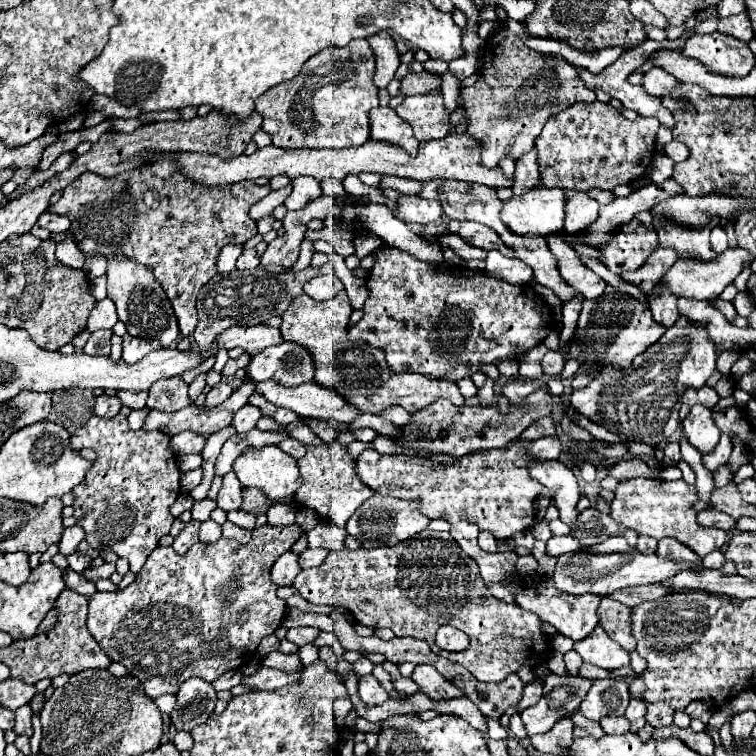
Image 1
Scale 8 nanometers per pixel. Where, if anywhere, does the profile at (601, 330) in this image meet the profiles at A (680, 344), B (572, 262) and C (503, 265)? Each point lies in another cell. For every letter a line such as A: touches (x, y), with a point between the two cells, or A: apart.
A: touches (633, 360)
B: touches (596, 297)
C: apart

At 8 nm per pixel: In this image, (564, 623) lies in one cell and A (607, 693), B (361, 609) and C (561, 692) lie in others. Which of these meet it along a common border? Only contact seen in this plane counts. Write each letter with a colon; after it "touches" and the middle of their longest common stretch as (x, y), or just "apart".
A: apart
B: touches (529, 610)
C: apart

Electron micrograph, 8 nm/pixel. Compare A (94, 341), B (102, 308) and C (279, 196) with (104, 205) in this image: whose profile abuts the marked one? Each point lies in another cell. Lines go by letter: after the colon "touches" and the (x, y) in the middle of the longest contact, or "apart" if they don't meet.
A: apart
B: apart
C: touches (254, 204)

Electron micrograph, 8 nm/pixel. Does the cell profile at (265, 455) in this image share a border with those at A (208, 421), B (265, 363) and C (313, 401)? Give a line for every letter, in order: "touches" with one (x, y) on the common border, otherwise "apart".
A: apart
B: apart
C: apart

